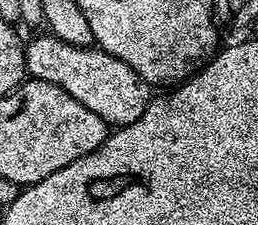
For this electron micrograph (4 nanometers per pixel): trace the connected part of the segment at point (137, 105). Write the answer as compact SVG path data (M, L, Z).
M51 35L36 37L27 42L24 50L24 63L29 78L54 83L66 91L82 107L94 111L109 127L123 127L134 123L146 111L148 102L154 96L153 86L139 75L122 59L114 59L114 55L104 52L99 47L86 49L76 48L70 43L62 43Z

